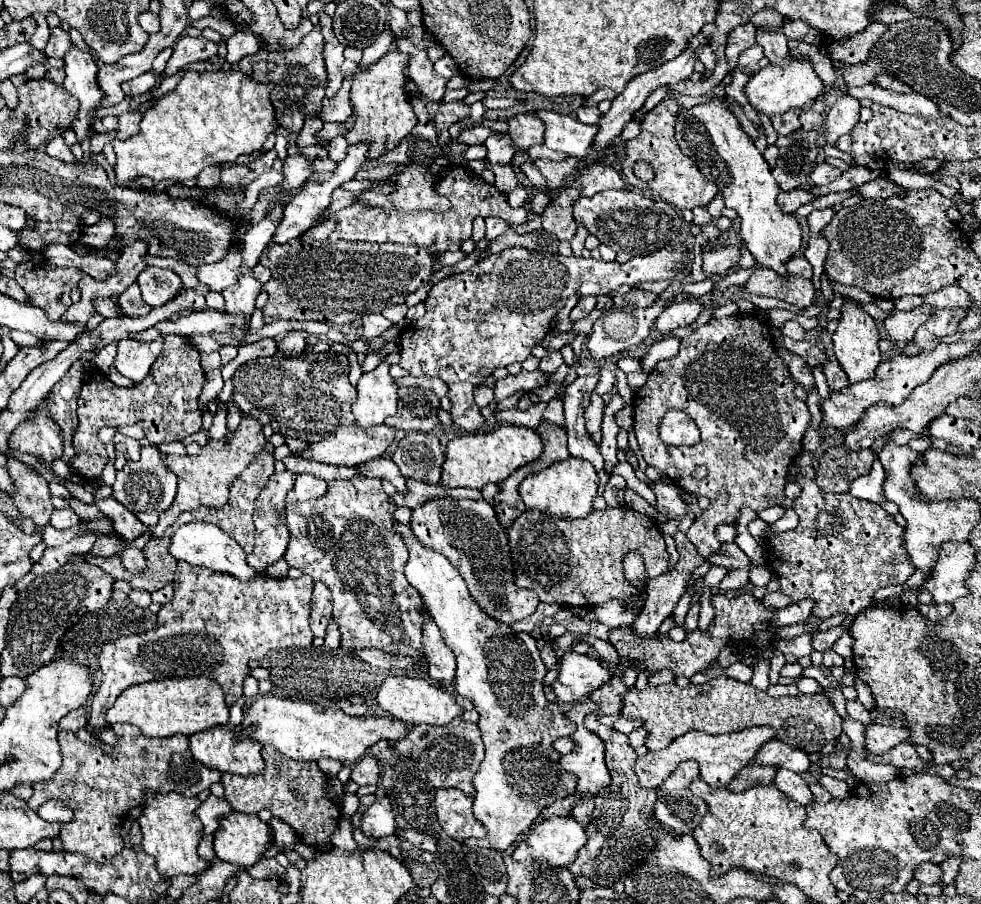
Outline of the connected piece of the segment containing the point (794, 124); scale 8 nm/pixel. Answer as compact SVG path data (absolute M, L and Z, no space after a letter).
M789 110L783 116L773 118L773 128L775 128L777 136L789 136L791 132L799 130L801 128L799 114L801 114L801 110Z

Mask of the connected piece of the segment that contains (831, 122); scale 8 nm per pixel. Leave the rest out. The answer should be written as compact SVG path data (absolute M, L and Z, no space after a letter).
M843 94L841 98L835 100L823 124L823 138L829 146L837 146L837 140L845 132L851 132L851 128L859 122L859 110L861 110L859 100L855 100L849 94Z

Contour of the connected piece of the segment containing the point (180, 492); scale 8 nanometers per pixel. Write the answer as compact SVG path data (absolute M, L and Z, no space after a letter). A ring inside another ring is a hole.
M243 414L243 420L239 428L235 430L229 446L225 446L225 440L221 440L217 444L211 442L203 446L201 454L197 456L167 456L167 466L179 476L179 488L177 488L177 496L171 508L163 512L163 516L159 516L159 524L153 528L153 536L163 536L163 532L185 510L197 510L201 506L221 508L223 504L227 504L227 496L229 496L235 476L239 476L239 472L243 472L243 468L251 464L251 460L265 448L265 444L267 444L267 438L261 432L261 424L249 414Z

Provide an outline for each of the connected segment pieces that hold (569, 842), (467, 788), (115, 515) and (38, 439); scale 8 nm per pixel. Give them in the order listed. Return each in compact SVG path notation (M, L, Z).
M547 818L515 848L515 860L537 860L549 866L569 866L585 846L585 830L571 818Z
M459 716L445 726L427 726L427 724L413 726L411 732L403 740L393 742L393 748L397 754L415 760L427 772L427 780L435 788L459 788L467 796L475 794L471 780L473 780L473 776L479 768L479 762L483 760L483 754L485 754L477 724L465 722Z
M105 498L105 500L95 502L95 506L97 506L105 516L109 516L109 518L113 520L115 532L117 532L121 538L133 542L137 536L143 534L143 524L139 524L139 520L137 520L131 512L127 512L127 508L125 508L123 504L119 504L117 500Z
M45 404L35 410L35 416L11 434L9 446L21 452L29 452L45 458L49 464L63 454L63 438L59 426L51 420L51 414Z

